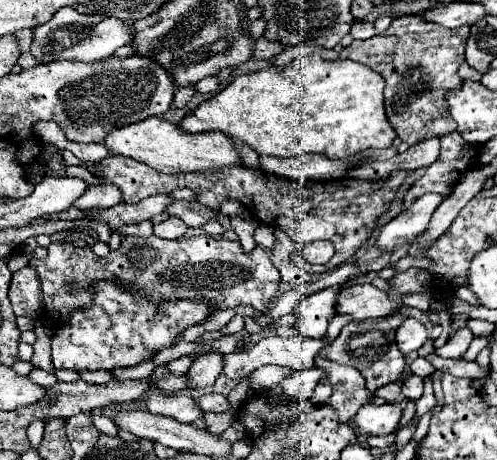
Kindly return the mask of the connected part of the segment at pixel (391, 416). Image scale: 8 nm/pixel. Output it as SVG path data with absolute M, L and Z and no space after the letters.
M364 404L356 416L354 426L364 436L388 436L396 430L402 410L396 404Z

